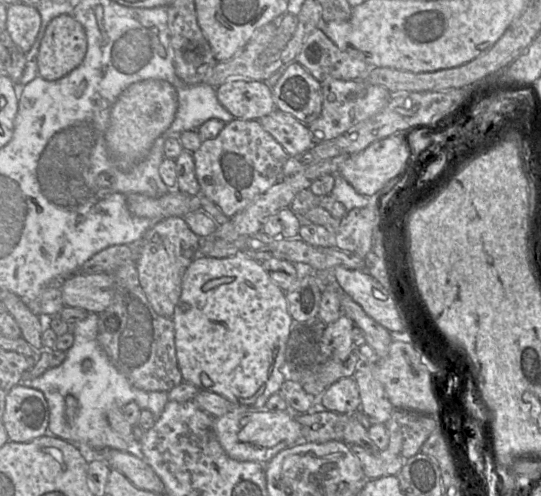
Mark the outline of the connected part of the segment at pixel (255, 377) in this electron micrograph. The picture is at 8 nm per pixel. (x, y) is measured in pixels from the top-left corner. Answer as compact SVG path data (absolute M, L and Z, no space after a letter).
M197 256L187 267L182 277L181 295L173 316L175 348L178 367L184 382L195 385L200 390L219 394L238 406L247 406L252 412L267 411L264 406L271 395L278 392L286 378L285 354L294 320L288 312L285 291L274 283L260 262L246 256L214 258Z

